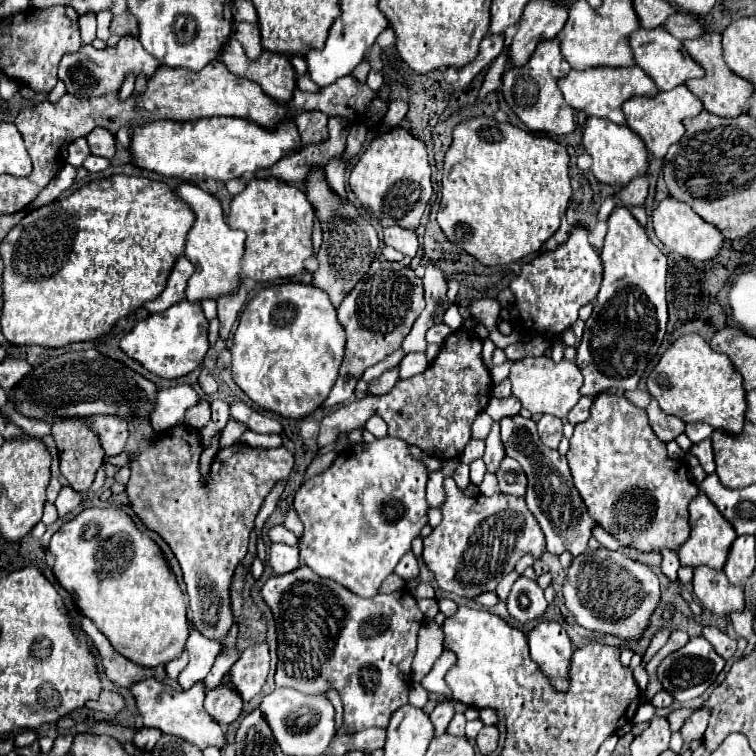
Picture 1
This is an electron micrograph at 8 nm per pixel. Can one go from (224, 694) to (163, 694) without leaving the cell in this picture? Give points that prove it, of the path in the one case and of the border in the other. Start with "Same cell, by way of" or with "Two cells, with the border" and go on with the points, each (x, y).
Two cells, with the border (208, 690), (207, 696), (204, 700), (206, 716), (209, 716), (210, 720), (213, 720), (214, 722), (217, 722), (219, 725), (225, 727)

